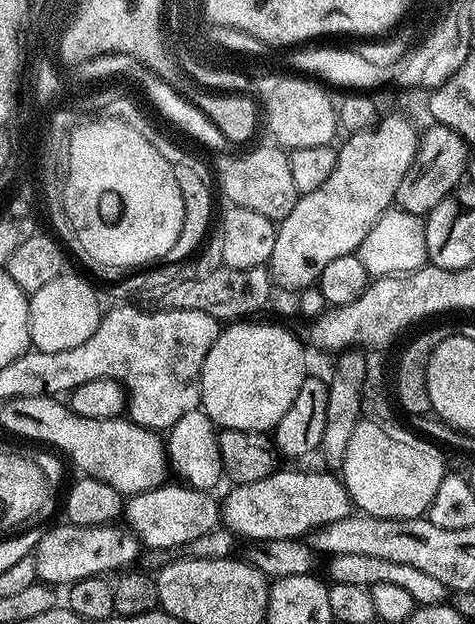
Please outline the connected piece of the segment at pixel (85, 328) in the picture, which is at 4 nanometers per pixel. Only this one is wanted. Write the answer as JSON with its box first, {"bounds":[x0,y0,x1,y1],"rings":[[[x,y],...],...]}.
{"bounds":[29,272,101,352],"rings":[[[70,272],[49,280],[45,288],[37,288],[37,292],[30,295],[29,305],[31,346],[41,352],[65,352],[65,348],[77,348],[77,344],[85,344],[85,340],[89,340],[99,327],[101,309],[94,288]]]}

